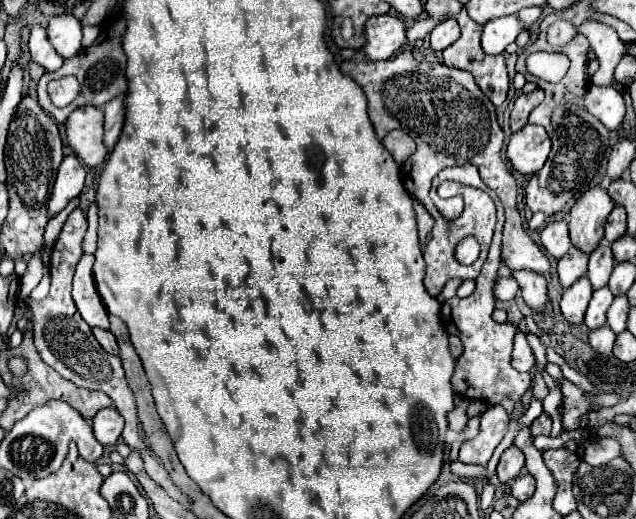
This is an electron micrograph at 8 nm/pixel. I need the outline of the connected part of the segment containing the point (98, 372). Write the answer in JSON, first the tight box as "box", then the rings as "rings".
{"box":[29,208,187,502],"rings":[[[77,208],[69,214],[55,246],[53,246],[53,256],[51,256],[51,292],[47,294],[47,298],[39,300],[39,302],[29,302],[29,308],[33,312],[31,316],[31,324],[33,324],[33,336],[35,336],[35,346],[41,354],[41,358],[45,360],[45,364],[49,364],[51,368],[55,368],[63,378],[75,382],[81,388],[93,388],[93,390],[101,390],[105,392],[115,408],[119,410],[119,414],[125,418],[125,428],[123,428],[123,442],[141,452],[143,460],[145,460],[145,472],[175,500],[185,502],[187,498],[179,492],[179,488],[171,482],[167,470],[159,464],[159,460],[147,450],[147,446],[141,440],[139,434],[139,418],[137,418],[137,406],[135,406],[135,398],[133,392],[129,390],[127,382],[125,382],[125,374],[123,374],[123,366],[119,356],[111,356],[107,354],[101,344],[95,340],[95,336],[91,334],[91,328],[87,326],[87,322],[79,316],[77,306],[71,298],[71,280],[73,280],[73,272],[75,266],[79,262],[79,258],[83,256],[83,236],[87,232],[87,218],[85,214]]]}

